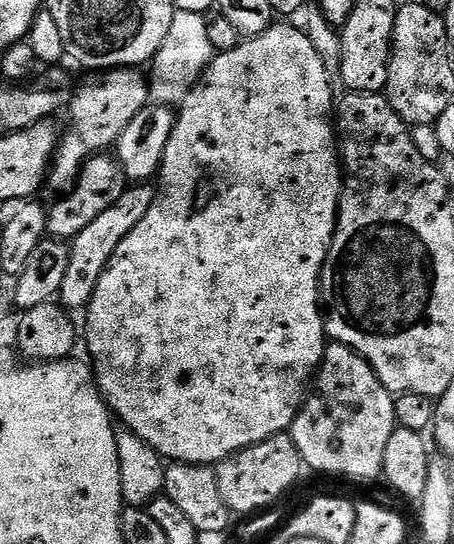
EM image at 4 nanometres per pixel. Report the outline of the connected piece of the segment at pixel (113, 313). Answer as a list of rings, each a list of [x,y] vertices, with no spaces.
[[[274,24],[267,28],[267,32],[257,34],[253,38],[245,38],[231,52],[217,54],[201,79],[193,86],[185,101],[181,103],[175,114],[171,140],[167,140],[167,152],[161,161],[159,171],[159,183],[156,187],[157,198],[151,204],[147,216],[135,224],[135,228],[115,248],[115,256],[107,264],[103,276],[99,276],[99,284],[95,284],[95,292],[91,296],[87,309],[84,311],[85,326],[83,322],[83,346],[89,349],[87,355],[91,363],[94,379],[98,390],[101,391],[102,398],[105,399],[106,406],[109,407],[112,417],[124,429],[129,430],[139,440],[143,440],[162,458],[170,463],[186,462],[196,466],[213,466],[223,461],[225,458],[238,454],[241,450],[246,450],[248,446],[259,444],[263,440],[273,438],[276,434],[284,434],[293,425],[297,419],[297,413],[301,411],[303,399],[306,397],[307,389],[305,385],[310,385],[311,379],[318,373],[322,358],[325,357],[325,347],[327,345],[327,335],[325,333],[325,315],[323,313],[323,303],[321,301],[321,273],[325,270],[325,261],[329,255],[329,249],[333,243],[333,237],[337,231],[337,213],[341,207],[341,192],[343,189],[343,163],[339,153],[339,143],[337,141],[337,132],[335,129],[335,97],[333,98],[333,82],[329,79],[329,70],[325,67],[325,62],[321,59],[321,54],[317,51],[317,46],[300,30],[297,26],[280,26]]]

